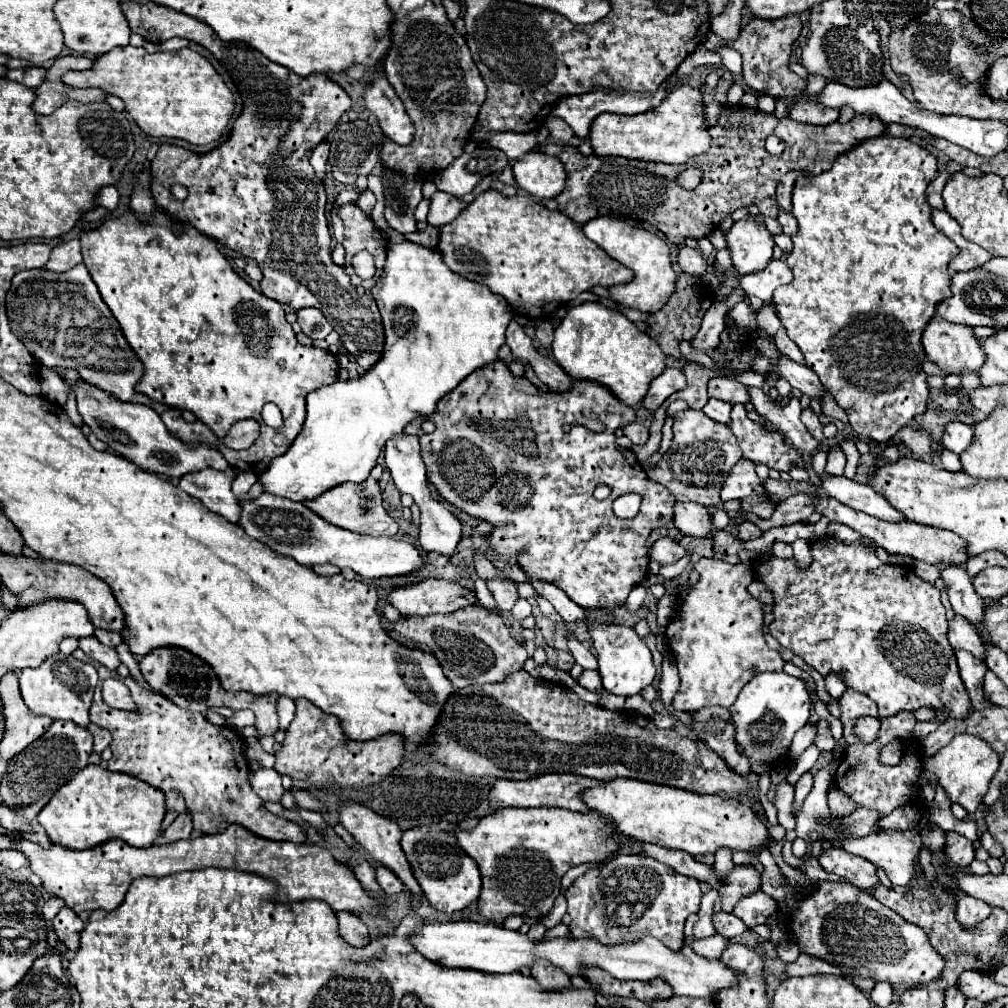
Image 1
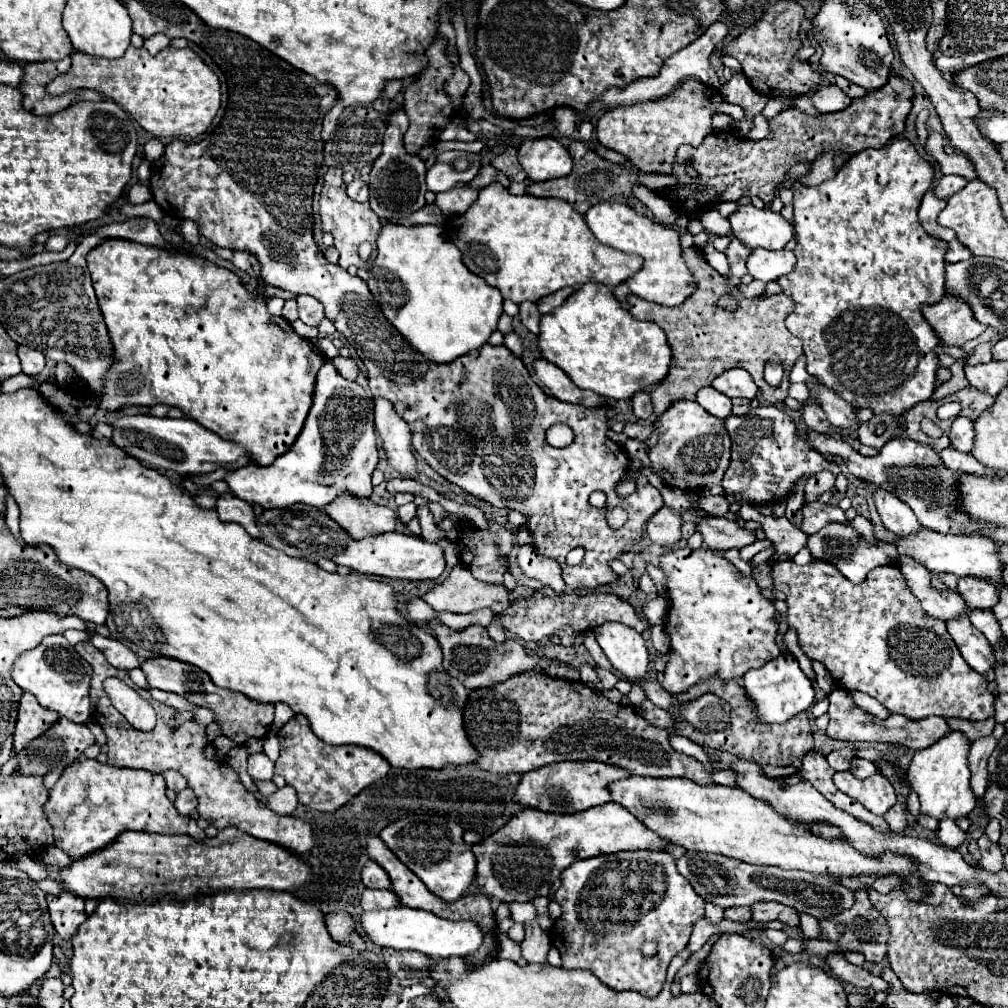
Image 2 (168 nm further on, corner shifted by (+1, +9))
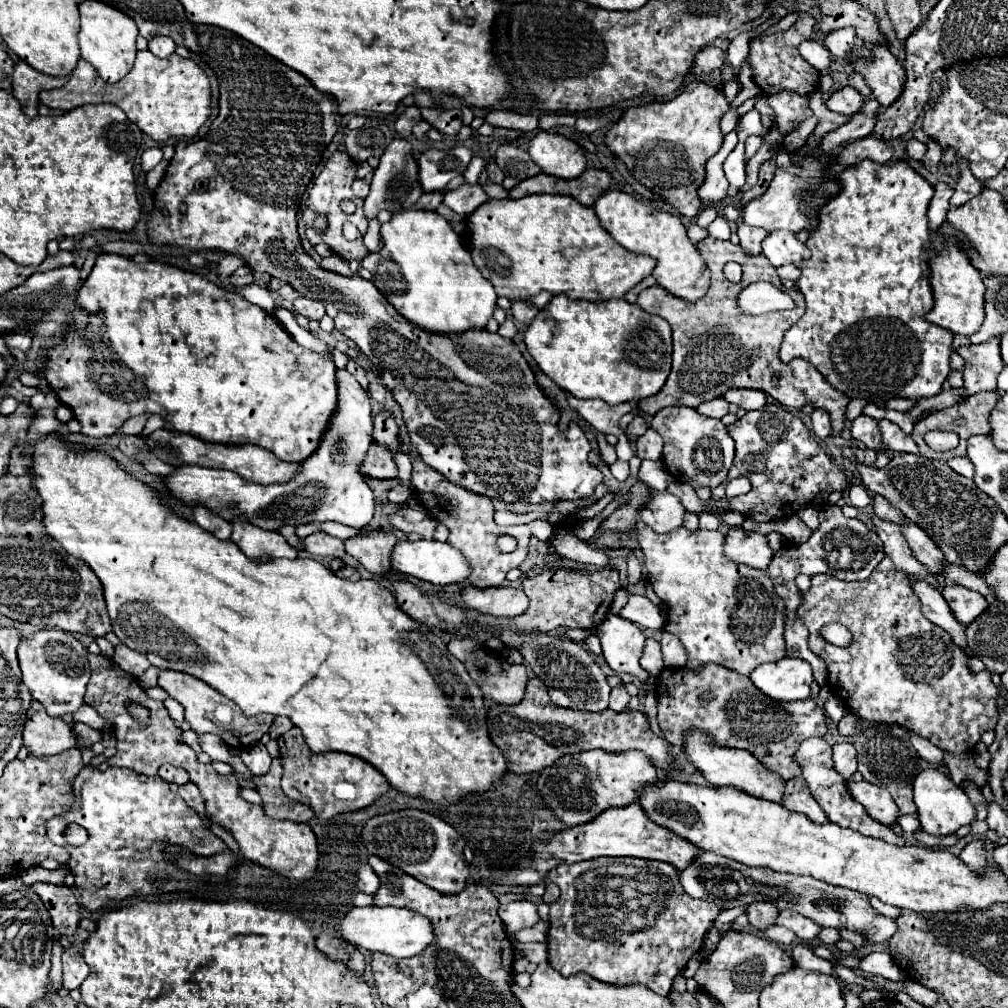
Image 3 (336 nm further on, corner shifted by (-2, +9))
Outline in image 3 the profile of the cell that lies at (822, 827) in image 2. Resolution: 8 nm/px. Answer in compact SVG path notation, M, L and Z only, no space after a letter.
M803 776L791 778L787 782L783 806L789 808L789 810L793 810L793 812L805 814L815 824L827 824L829 822L827 814L823 814L821 806L817 806L815 798L811 796L811 790L809 790L809 786L807 786L807 782L805 782Z

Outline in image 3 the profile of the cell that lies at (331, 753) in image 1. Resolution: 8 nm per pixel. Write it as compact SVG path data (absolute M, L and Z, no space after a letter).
M293 726L289 732L281 736L281 744L283 744L283 748L279 748L283 764L281 788L287 794L287 798L311 806L317 818L329 820L341 812L353 812L365 808L389 790L389 782L369 762L363 762L343 752L311 754L297 726Z

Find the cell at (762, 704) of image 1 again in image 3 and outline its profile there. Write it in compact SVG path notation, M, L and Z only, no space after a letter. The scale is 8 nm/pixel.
M783 658L773 664L761 664L749 678L763 694L779 702L807 700L811 696L811 666L801 658Z

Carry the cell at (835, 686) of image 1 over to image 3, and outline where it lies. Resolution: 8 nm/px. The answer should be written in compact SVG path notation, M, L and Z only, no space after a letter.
M907 730L907 734L911 734L911 744L915 746L915 750L919 752L921 758L929 760L931 764L941 764L941 752L939 752L937 746L933 746L927 738L915 734L913 730Z

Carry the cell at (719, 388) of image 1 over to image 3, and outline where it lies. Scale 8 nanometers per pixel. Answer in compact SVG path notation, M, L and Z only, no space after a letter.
M735 388L735 390L727 390L725 394L727 402L737 404L739 408L745 410L759 410L765 406L765 394L759 390L751 390L751 388Z

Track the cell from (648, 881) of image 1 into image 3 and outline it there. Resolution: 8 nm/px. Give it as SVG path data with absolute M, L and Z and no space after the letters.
M619 856L559 864L549 872L549 880L561 890L561 896L549 910L549 964L563 976L587 972L589 976L607 984L643 984L663 996L669 994L673 978L681 974L687 960L701 950L709 924L721 912L721 908L711 902L691 898L679 882L677 868L659 860Z

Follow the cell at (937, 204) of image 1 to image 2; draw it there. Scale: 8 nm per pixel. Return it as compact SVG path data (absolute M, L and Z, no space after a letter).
M942 176L942 178L936 182L934 192L936 192L938 198L946 200L946 198L950 198L952 194L960 192L966 184L968 184L968 180L962 178L962 176Z

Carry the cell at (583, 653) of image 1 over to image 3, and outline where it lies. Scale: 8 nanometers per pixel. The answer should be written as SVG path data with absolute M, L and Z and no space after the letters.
M617 686L611 690L611 700L609 700L609 708L613 710L625 710L629 704L631 696L627 694L627 690L623 686Z

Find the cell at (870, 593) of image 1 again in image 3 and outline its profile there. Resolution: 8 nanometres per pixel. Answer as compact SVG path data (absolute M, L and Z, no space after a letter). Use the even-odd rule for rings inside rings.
M889 558L879 562L873 574L861 582L843 582L829 574L813 576L811 588L801 592L801 608L797 608L797 616L811 634L809 648L827 664L831 688L847 702L853 712L857 712L867 722L901 724L953 754L973 750L973 746L981 740L981 734L987 732L989 726L997 724L997 688L991 682L987 670L969 670L969 656L951 642L951 636L945 630L923 616L919 598L915 598L915 592L911 590L911 580L903 572L895 570ZM831 622L849 626L853 636L849 646L833 646L821 636L821 628Z

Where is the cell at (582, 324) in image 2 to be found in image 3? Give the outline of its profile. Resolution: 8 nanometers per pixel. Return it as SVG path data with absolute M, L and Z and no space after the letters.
M567 294L553 296L553 300L549 302L549 306L543 308L543 310L539 310L539 314L535 316L535 320L525 330L525 344L527 344L527 350L533 356L533 360L539 364L539 368L557 386L561 386L563 390L571 392L577 398L601 398L601 400L605 400L609 404L621 404L621 402L641 400L641 398L649 398L649 396L657 394L663 388L663 384L665 384L665 380L669 376L669 370L671 370L671 328L669 328L669 324L661 316L653 316L653 314L645 312L643 308L639 308L637 304L625 302L623 298L619 298L619 300L611 298L609 302L587 302L587 300L571 300L571 298L567 298Z

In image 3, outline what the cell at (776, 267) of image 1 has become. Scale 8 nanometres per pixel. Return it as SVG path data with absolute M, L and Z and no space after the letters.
M777 230L771 232L765 240L763 240L763 256L775 266L783 266L783 264L799 264L803 258L809 258L809 248L805 244L801 244L793 232L787 230Z

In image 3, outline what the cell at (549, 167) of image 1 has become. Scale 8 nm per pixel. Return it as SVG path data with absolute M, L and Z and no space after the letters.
M537 132L529 140L529 156L545 174L557 178L569 180L585 170L585 156L581 146L553 132Z

